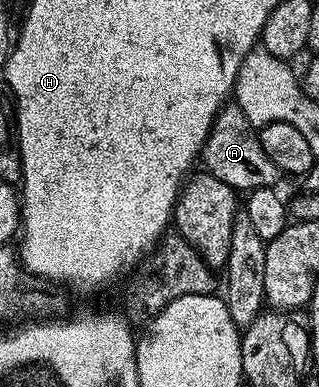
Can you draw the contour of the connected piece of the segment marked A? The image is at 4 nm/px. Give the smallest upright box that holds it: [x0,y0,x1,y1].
[201,102,281,194]

